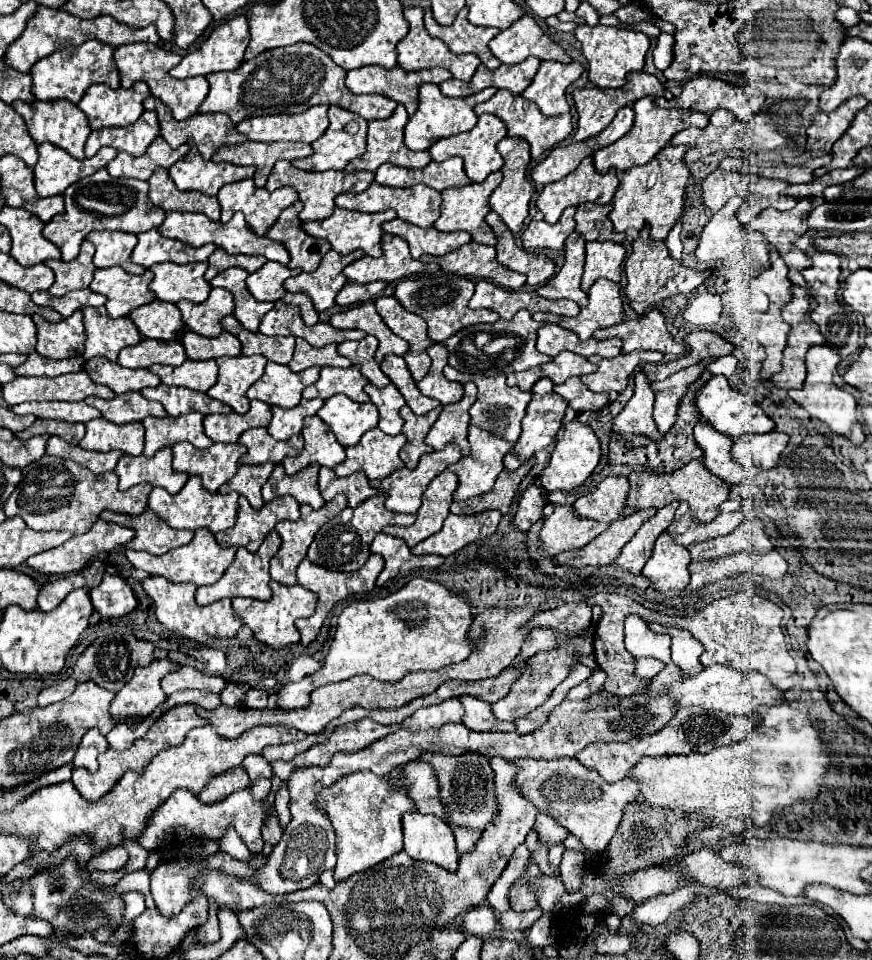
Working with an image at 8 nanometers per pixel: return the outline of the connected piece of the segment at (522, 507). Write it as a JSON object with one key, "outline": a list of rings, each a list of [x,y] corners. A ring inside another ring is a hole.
{"outline":[[[529,486],[519,502],[517,502],[517,512],[513,516],[513,524],[517,530],[521,532],[527,532],[537,520],[543,518],[543,506],[545,506],[545,500],[543,500],[543,490],[539,486]]]}

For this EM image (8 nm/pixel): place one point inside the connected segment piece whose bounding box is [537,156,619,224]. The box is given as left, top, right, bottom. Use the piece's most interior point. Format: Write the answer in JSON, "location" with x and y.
{"location":[584,184]}

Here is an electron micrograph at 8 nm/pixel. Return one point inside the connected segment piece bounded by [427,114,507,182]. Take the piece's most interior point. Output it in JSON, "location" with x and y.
{"location":[478,148]}

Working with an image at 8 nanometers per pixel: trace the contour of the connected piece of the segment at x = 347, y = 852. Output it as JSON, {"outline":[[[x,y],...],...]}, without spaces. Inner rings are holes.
{"outline":[[[403,766],[395,768],[395,772],[385,778],[379,778],[373,772],[355,772],[351,776],[343,776],[331,788],[323,788],[317,794],[317,810],[327,812],[335,828],[337,882],[343,882],[351,874],[367,870],[403,850],[401,816],[413,810],[415,806],[411,806],[411,800],[405,790],[391,790],[391,782],[393,778],[399,778],[399,772],[403,772]]]}

